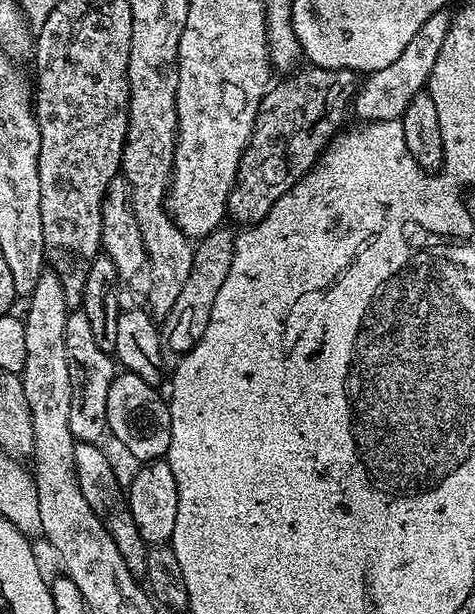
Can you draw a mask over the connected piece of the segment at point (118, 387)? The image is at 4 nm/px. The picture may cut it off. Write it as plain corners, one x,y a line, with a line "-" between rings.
120,371
109,386
109,406
107,407
108,433
123,443
123,448
138,462
162,460
169,450
171,441
171,409
168,401
159,393
156,385
145,382
137,374

